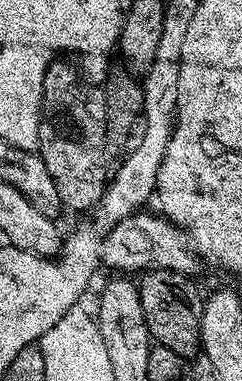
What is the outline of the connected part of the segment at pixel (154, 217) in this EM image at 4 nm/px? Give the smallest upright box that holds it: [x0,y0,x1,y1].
[101,211,199,278]

